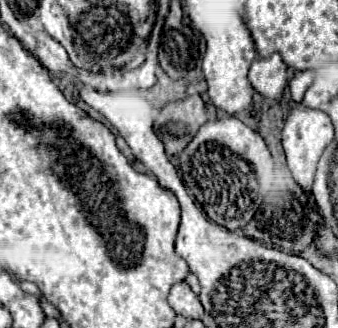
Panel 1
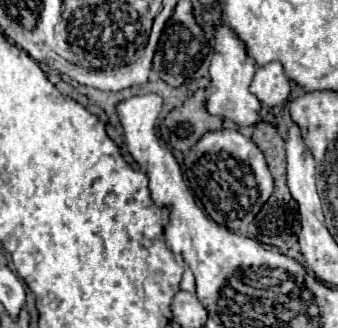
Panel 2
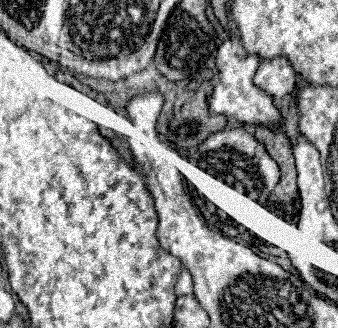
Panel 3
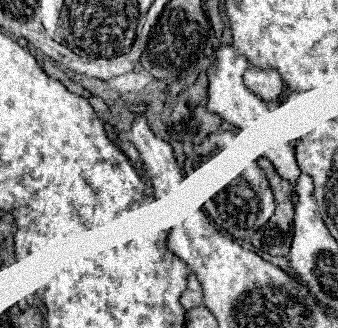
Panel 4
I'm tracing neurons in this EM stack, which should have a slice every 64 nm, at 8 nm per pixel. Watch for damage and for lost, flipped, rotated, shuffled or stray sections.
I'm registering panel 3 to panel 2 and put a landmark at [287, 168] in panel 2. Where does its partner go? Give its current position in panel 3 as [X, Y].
[294, 154]

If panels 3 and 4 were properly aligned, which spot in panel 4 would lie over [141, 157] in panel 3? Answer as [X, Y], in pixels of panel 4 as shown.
[137, 147]

